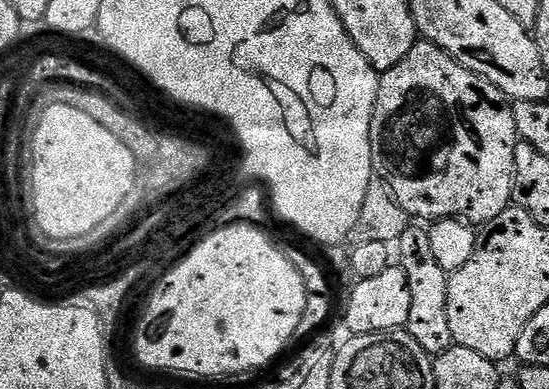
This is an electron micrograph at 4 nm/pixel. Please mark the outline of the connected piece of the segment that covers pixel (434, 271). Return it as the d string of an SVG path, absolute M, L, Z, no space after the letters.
M409 226L405 234L397 242L397 264L405 270L405 278L409 282L409 318L406 331L425 350L427 355L434 358L445 350L453 347L451 331L449 330L449 273L441 270L437 257L433 255L433 246L429 243L427 228Z

